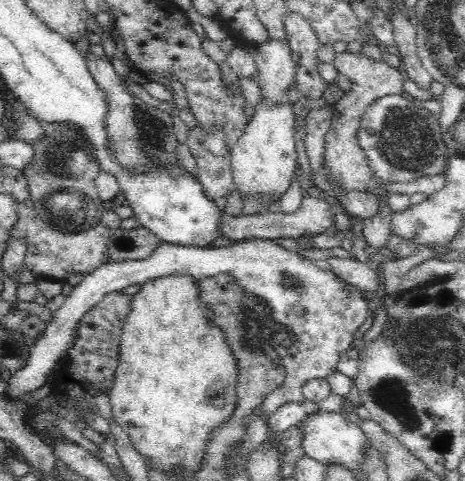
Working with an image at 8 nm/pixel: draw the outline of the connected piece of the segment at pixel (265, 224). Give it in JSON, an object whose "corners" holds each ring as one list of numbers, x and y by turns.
{"corners":[[312,196,304,197,301,200,300,208,293,214,281,213,279,210,256,215,232,216,226,211,222,211,220,214,220,231,222,231,222,235,234,240,240,240,241,238,293,238,296,240,304,234,314,234,314,232,322,234,330,224,332,224,330,207,326,202,312,198]]}

